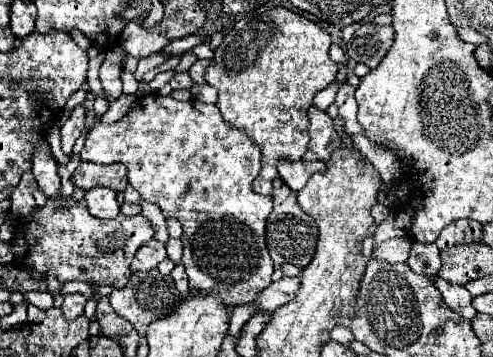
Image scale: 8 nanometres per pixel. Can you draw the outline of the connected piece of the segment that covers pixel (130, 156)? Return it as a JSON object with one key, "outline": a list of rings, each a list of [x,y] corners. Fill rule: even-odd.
{"outline":[[[143,95],[133,109],[115,123],[97,123],[85,139],[81,161],[99,165],[123,163],[129,171],[129,183],[141,193],[141,199],[157,203],[165,217],[175,217],[183,225],[183,265],[189,277],[191,293],[217,293],[225,305],[237,307],[253,301],[253,297],[271,283],[273,261],[265,245],[265,221],[273,209],[271,197],[257,195],[251,189],[261,165],[261,151],[239,129],[221,121],[217,105],[197,99],[175,101],[171,95]]]}

